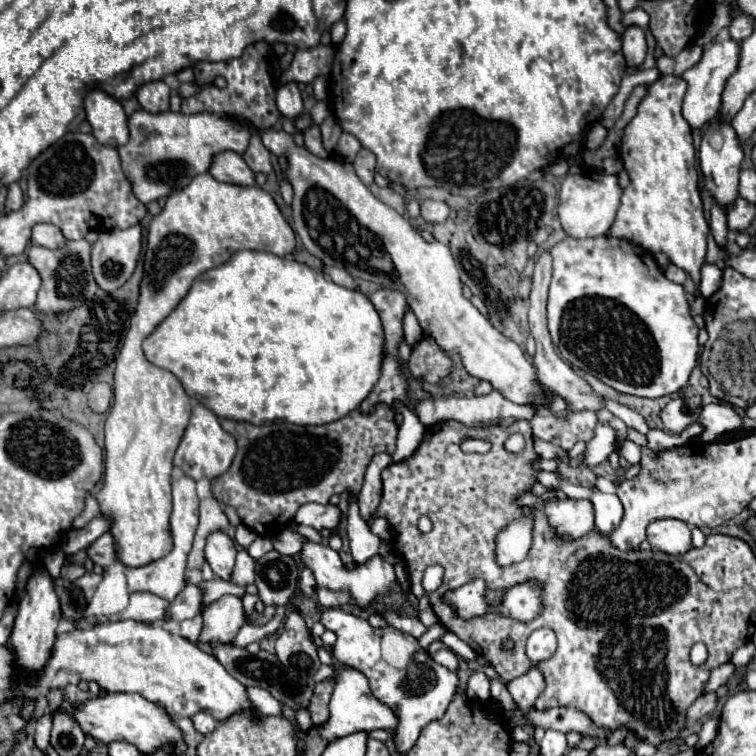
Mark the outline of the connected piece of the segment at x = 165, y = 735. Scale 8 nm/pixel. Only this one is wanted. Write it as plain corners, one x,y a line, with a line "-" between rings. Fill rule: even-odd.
106,693
94,699
86,699
78,703
70,715
78,721
82,731
90,735
92,739
108,745
110,741
126,741
134,743
142,753
156,751
158,747
166,743
174,743
180,753
184,753
186,745
182,741
182,733
174,725
174,721
158,707
156,703
150,703
148,699
136,695
136,693

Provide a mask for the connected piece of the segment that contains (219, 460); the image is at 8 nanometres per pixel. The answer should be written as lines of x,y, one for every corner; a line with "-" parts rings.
196,405
192,409
192,417
190,417
190,423
184,431
184,437
178,445
178,451
174,455
174,465
180,467
188,477
192,479
202,479
202,477
208,477
208,479
216,479
218,475
226,473
226,469
230,467
232,459
236,455
236,441
234,437
222,429
218,417
206,409
204,405

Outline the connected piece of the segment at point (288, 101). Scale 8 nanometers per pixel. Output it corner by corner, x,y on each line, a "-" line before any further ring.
296,83
280,85
278,87
278,93
276,93
276,105
278,105
278,111
284,117
296,119
302,113
302,109
304,109
302,97
300,97
300,91
298,91
298,85

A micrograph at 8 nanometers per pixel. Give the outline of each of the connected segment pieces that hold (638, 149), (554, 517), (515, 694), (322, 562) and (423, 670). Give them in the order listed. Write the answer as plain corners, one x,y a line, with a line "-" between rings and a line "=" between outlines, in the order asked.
662,75
646,87
648,91
638,105
636,115
624,128
619,145
619,155
630,175
630,185
622,191
622,203
610,235
630,239
634,245
648,251
652,249
652,253
664,253
698,283
700,267
706,257
708,223
698,193
692,131
682,117
686,81
676,75
=
562,499
548,503
548,521
554,533
562,539
580,539
594,529
594,511
592,503
576,501
576,499
=
532,667
526,675
520,675
516,679
512,679
510,683
506,683
514,703
522,709
522,711
528,711
534,707
534,701
538,697
538,693
542,691
544,683
542,683
542,675
536,667
=
306,541
304,547
302,547
302,561
304,561
306,567
310,567
314,571
318,587
326,587
330,591
344,591
344,593
348,593
356,601
356,605
366,609
368,613
382,613
384,605
378,603
378,599
382,599
382,597
386,597
390,593
398,593
400,591
398,579
394,575
394,567
390,563
386,563
380,555
374,555
366,563
362,563
362,565
358,565
354,569
348,569
342,563
338,551
330,549
328,545
318,545
318,543
=
324,609
320,615
320,621
326,629
332,629
338,637
336,645
332,647
332,655
352,667
362,671
368,681
370,681
370,689
374,693
374,697
382,703
386,703
388,707
394,709
394,713
400,717
394,741
400,753
408,753
412,749
412,745
416,743
416,739
420,737
420,731
436,719
442,719
448,705
452,703
452,699
458,693
458,675
448,671
446,667
438,665
424,649
418,649
412,655
412,665
410,667
394,667
390,663
386,663
380,655
380,639
382,639
382,629
374,629
366,619
356,617
352,613
346,613
344,609

